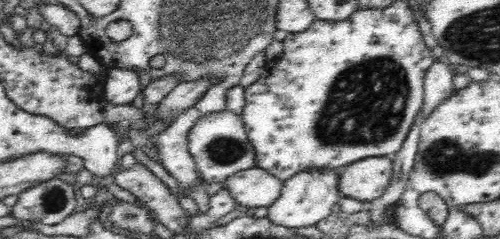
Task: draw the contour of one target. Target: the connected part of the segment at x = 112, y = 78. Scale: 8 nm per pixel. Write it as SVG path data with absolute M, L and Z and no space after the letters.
M129 67L107 68L107 95L115 103L129 102L137 98L141 90L139 73Z

